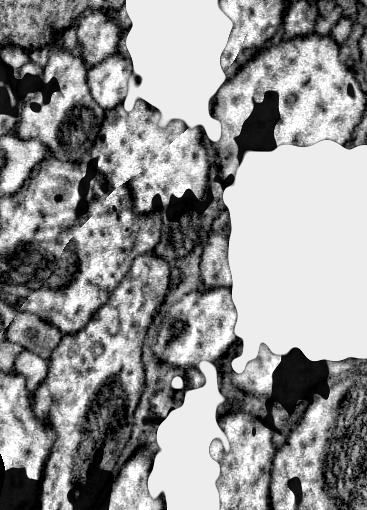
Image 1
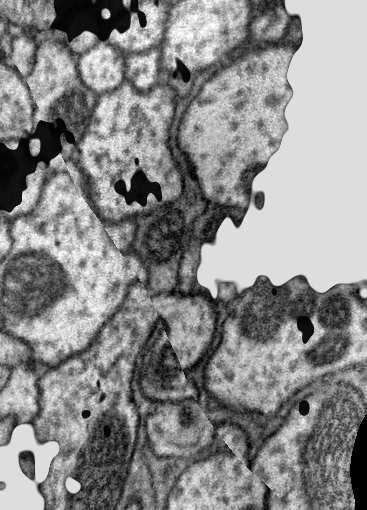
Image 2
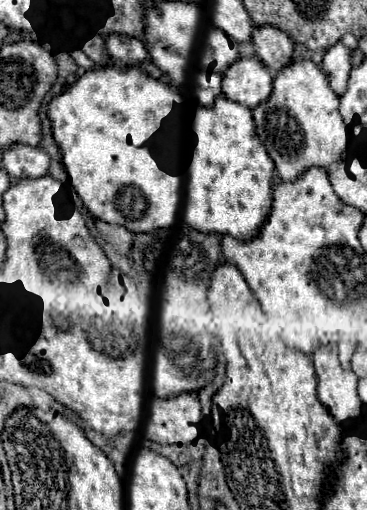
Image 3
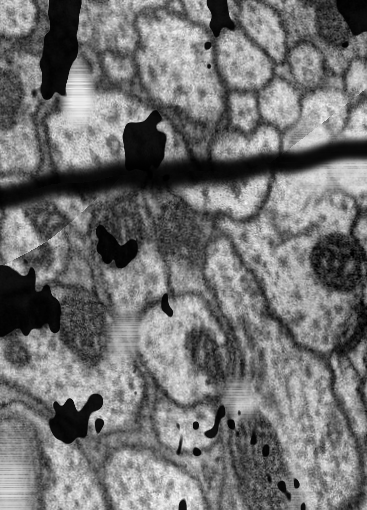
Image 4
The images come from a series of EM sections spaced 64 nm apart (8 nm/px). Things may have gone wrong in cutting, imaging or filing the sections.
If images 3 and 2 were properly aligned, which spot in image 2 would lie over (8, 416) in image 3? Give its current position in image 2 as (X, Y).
(358, 402)

